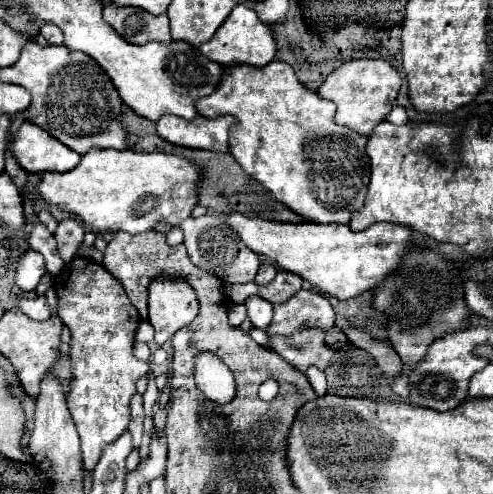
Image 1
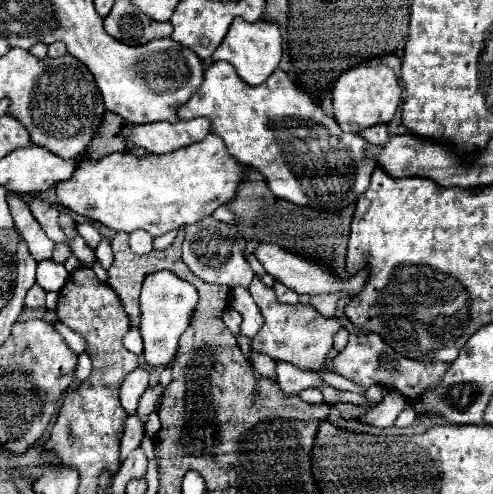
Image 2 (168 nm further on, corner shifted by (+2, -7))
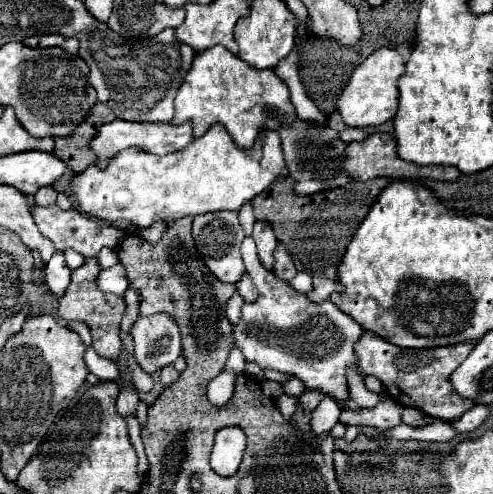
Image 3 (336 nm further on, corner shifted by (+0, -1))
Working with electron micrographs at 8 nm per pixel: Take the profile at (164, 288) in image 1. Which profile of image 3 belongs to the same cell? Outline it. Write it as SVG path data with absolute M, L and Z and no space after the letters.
M167 314L139 318L131 328L131 336L135 342L135 358L147 374L173 364L181 356L179 328Z

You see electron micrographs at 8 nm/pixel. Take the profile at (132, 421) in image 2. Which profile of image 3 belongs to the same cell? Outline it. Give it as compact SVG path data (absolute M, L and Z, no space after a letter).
M123 384L121 386L121 392L119 392L119 398L117 398L117 410L119 414L125 418L127 414L135 414L135 408L139 404L139 396L135 392L135 388L131 384Z

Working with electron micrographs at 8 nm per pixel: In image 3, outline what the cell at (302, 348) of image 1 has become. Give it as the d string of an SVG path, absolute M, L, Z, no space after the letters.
M365 332L355 344L355 352L359 358L361 372L377 376L393 400L397 400L403 406L419 408L423 414L431 418L453 422L453 420L459 420L467 410L475 406L473 400L461 398L451 384L451 374L469 356L475 344L477 340L473 342L467 340L467 342L459 342L451 346L441 346L441 348L407 350L407 348L399 348L399 346L391 346L389 342L383 342L377 334Z

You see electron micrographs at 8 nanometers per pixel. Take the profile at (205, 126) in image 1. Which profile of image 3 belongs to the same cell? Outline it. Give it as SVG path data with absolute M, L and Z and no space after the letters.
M113 120L109 124L103 124L97 134L91 138L91 150L95 152L97 160L95 166L99 166L101 170L125 148L139 148L143 152L151 152L157 156L165 156L177 150L183 150L189 142L193 140L191 136L191 122L185 122L181 126L173 126L173 124L139 124L139 122L125 122L125 120Z

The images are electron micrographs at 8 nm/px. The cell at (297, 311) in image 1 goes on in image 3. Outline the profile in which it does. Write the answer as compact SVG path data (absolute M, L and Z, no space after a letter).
M251 236L243 240L241 254L247 274L259 288L259 298L241 306L241 320L233 326L235 348L243 352L245 362L291 374L303 382L305 390L319 390L339 404L345 404L349 400L347 370L359 370L359 360L353 350L355 342L363 334L359 324L333 302L325 300L315 304L305 294L293 290L291 284L285 284L273 272L263 268Z

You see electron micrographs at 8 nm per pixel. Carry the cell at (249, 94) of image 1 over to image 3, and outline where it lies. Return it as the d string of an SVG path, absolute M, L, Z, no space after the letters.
M213 46L195 54L191 70L175 96L175 118L171 122L183 124L189 120L195 138L203 136L211 124L221 122L241 148L251 148L255 136L265 128L279 132L289 174L297 182L295 190L301 194L331 190L353 180L343 170L343 150L347 144L337 140L339 132L331 126L317 128L315 124L299 120L289 98L289 88L273 70L257 70L223 46Z

